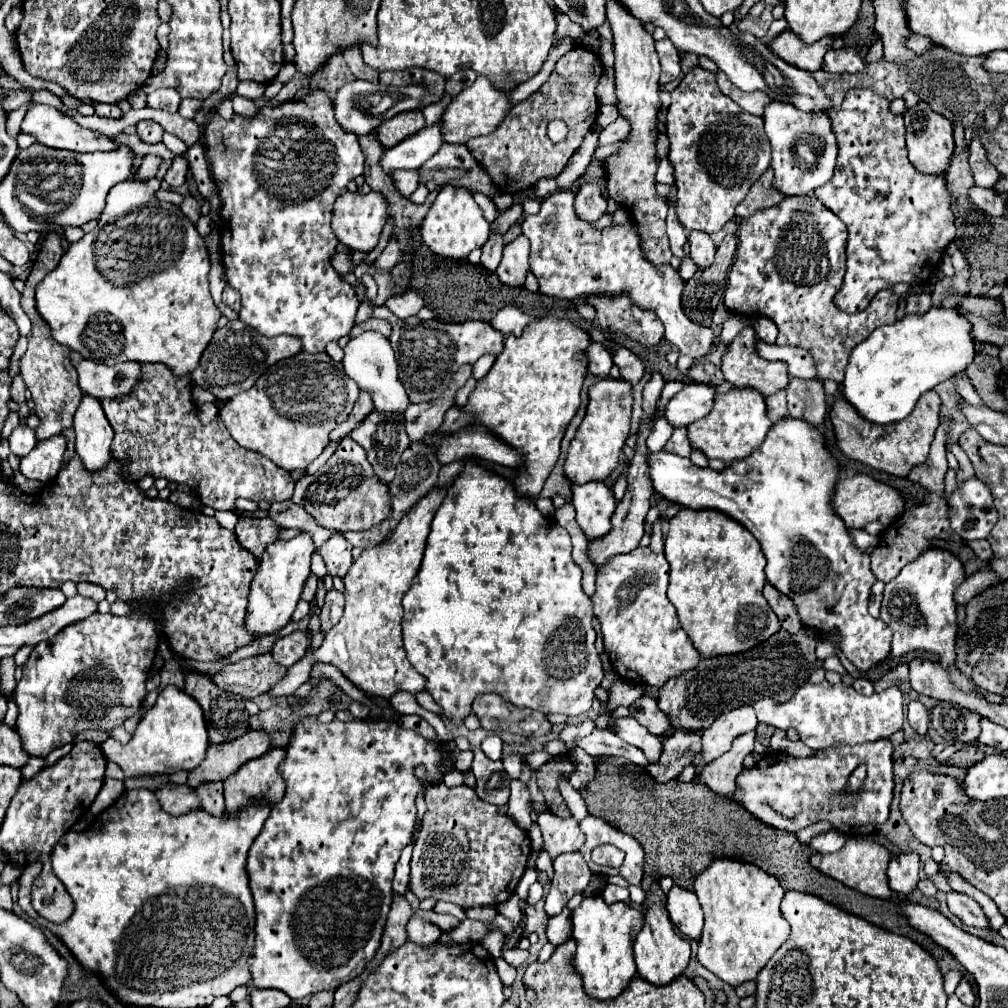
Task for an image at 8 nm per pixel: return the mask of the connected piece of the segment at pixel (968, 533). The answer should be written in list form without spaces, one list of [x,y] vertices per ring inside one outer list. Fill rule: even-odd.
[[[970,478],[960,484],[948,506],[952,530],[966,540],[988,538],[994,524],[998,522],[998,510],[994,506],[992,494],[978,478]]]

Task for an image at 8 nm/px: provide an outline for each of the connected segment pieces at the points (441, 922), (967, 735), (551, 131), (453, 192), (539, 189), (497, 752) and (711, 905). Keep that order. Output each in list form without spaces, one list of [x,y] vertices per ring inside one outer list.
[[[418,912],[422,918],[430,920],[432,924],[436,924],[442,932],[450,932],[452,928],[456,928],[460,924],[460,920],[456,916],[450,916],[450,914],[436,914],[436,912]]]
[[[938,702],[930,714],[932,726],[946,742],[976,742],[980,734],[980,714],[958,704]]]
[[[554,119],[547,126],[548,137],[554,143],[560,142],[566,138],[568,127],[562,120]]]
[[[446,184],[442,186],[442,190],[438,192],[434,204],[430,206],[424,222],[422,222],[422,240],[424,244],[436,252],[442,254],[446,258],[456,258],[462,260],[466,258],[474,248],[480,248],[484,244],[484,240],[488,240],[488,232],[490,232],[490,224],[484,218],[480,206],[474,202],[472,194],[466,188],[460,186],[452,186]]]
[[[542,178],[542,180],[538,180],[538,184],[534,186],[534,194],[536,194],[538,198],[544,198],[544,196],[552,194],[554,190],[556,190],[556,180],[552,180],[552,178]]]
[[[488,736],[484,742],[482,742],[482,750],[484,754],[490,758],[490,760],[500,760],[502,754],[504,754],[504,742],[500,740],[500,736]]]
[[[718,858],[696,876],[694,892],[706,920],[698,946],[700,964],[730,986],[756,980],[760,968],[764,968],[790,934],[790,924],[780,912],[780,900],[786,890],[776,876],[764,872],[756,864]]]

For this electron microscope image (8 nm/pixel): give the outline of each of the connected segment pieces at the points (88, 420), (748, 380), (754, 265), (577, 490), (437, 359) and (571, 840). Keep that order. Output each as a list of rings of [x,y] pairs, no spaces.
[[[84,394],[74,414],[74,430],[76,452],[82,458],[84,466],[92,472],[104,468],[104,464],[110,460],[110,444],[114,438],[114,430],[98,398]]]
[[[746,326],[734,340],[732,344],[726,348],[724,356],[722,356],[722,372],[724,372],[724,378],[736,386],[736,388],[756,388],[758,392],[762,392],[764,396],[770,396],[774,392],[778,392],[780,388],[786,388],[788,382],[790,382],[790,374],[788,374],[788,366],[784,362],[770,362],[766,358],[762,358],[756,350],[756,332],[752,326]]]
[[[786,196],[780,204],[758,210],[752,216],[740,220],[738,226],[738,250],[734,264],[728,274],[728,284],[724,290],[724,304],[736,314],[744,314],[750,318],[768,316],[778,326],[778,346],[798,346],[812,354],[816,364],[816,380],[834,380],[840,384],[846,374],[848,358],[856,344],[864,342],[878,326],[894,324],[898,310],[898,296],[886,288],[878,292],[870,304],[858,314],[846,314],[834,302],[834,296],[844,284],[846,272],[846,226],[840,218],[830,212],[818,198],[814,196]]]
[[[604,482],[572,484],[572,504],[576,508],[576,520],[588,540],[608,534],[616,498]]]
[[[386,306],[374,310],[376,318],[384,318],[392,324],[390,344],[398,360],[398,376],[412,404],[428,402],[440,396],[448,386],[448,378],[464,364],[474,364],[482,354],[498,354],[504,348],[504,334],[498,332],[492,322],[472,320],[462,324],[444,324],[440,320],[420,320],[416,316],[398,318]]]
[[[544,810],[538,814],[538,824],[544,836],[544,850],[550,858],[556,858],[564,852],[578,852],[586,842],[584,832],[572,816],[558,818],[556,814]]]

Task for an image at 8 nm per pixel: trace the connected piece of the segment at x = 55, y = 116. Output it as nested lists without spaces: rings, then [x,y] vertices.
[[[30,102],[22,122],[22,132],[36,138],[36,142],[50,148],[66,148],[76,152],[112,150],[112,138],[94,130],[82,128],[74,118],[60,114],[56,108]]]

